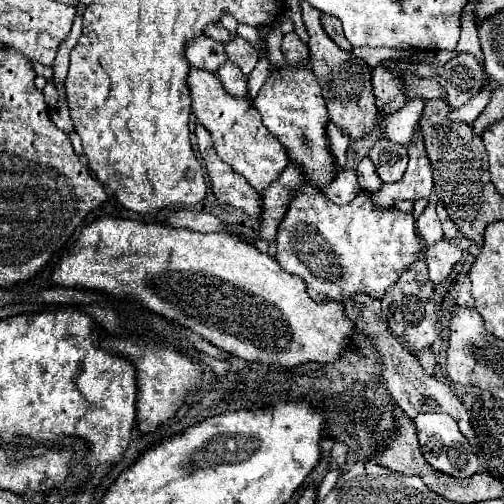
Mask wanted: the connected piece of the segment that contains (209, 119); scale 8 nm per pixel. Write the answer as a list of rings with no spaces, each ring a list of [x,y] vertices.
[[[190,68],[186,84],[192,96],[192,114],[212,134],[212,142],[218,156],[226,164],[230,164],[234,172],[244,176],[256,192],[268,188],[282,174],[282,170],[288,166],[290,160],[284,146],[262,124],[260,112],[248,100],[230,96],[220,84],[216,74]]]

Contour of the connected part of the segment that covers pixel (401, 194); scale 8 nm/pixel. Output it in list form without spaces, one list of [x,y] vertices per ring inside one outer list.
[[[416,128],[416,140],[408,148],[410,152],[410,162],[408,168],[402,176],[400,182],[394,184],[382,184],[378,192],[370,192],[370,198],[374,206],[390,210],[398,200],[418,200],[418,198],[428,198],[432,192],[432,172],[430,172],[430,162],[424,152],[424,142],[420,128]]]

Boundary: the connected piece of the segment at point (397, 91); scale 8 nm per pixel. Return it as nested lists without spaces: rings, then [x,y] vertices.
[[[382,64],[372,68],[372,92],[380,114],[392,114],[406,104],[406,96],[398,72],[384,68]]]

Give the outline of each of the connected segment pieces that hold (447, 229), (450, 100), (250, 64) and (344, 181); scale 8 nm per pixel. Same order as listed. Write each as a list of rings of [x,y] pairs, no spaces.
[[[438,204],[438,218],[440,218],[440,222],[442,222],[442,230],[444,230],[444,238],[446,240],[452,240],[452,238],[456,238],[460,232],[458,232],[458,228],[456,228],[456,224],[454,222],[450,222],[450,218],[448,218],[448,214],[446,214],[446,208],[442,206],[442,204]]]
[[[458,54],[444,64],[442,84],[446,90],[446,104],[460,108],[482,86],[484,70],[472,54]]]
[[[234,36],[228,44],[226,44],[226,54],[228,54],[228,60],[232,60],[246,76],[254,70],[254,66],[256,66],[256,62],[258,62],[258,52],[256,52],[256,48],[250,44],[250,42],[246,42],[244,38],[240,38],[240,36]]]
[[[352,168],[340,170],[338,176],[334,178],[334,182],[328,188],[324,188],[326,198],[332,200],[334,204],[348,204],[360,192],[362,192],[362,188],[360,188],[360,182],[358,182],[358,174]]]

